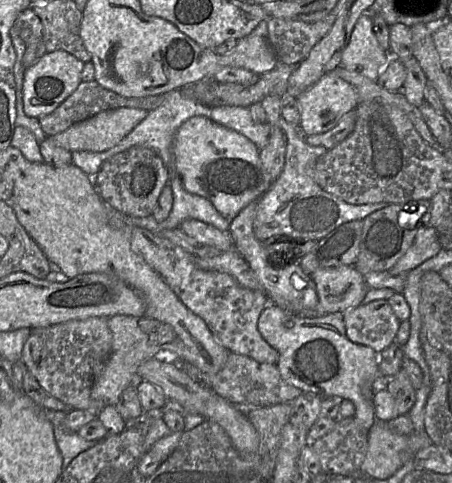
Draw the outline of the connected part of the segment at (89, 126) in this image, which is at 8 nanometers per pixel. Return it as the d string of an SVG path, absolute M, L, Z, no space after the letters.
M129 107L102 111L47 138L71 153L103 152L117 145L148 115L148 112Z

